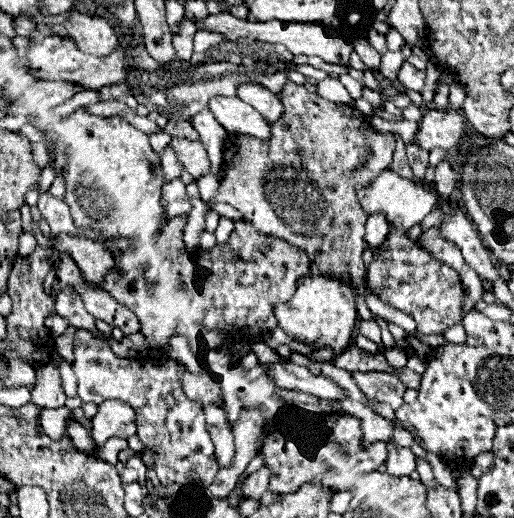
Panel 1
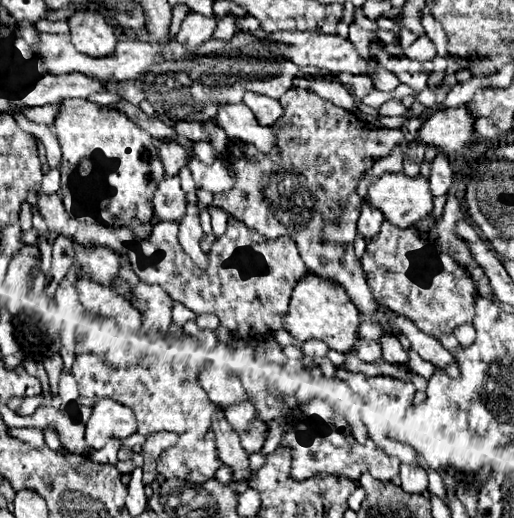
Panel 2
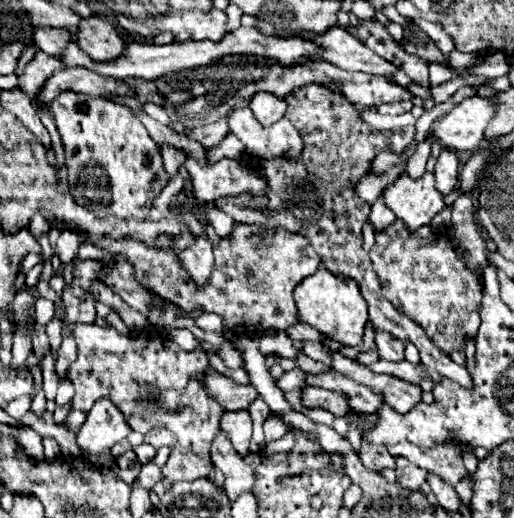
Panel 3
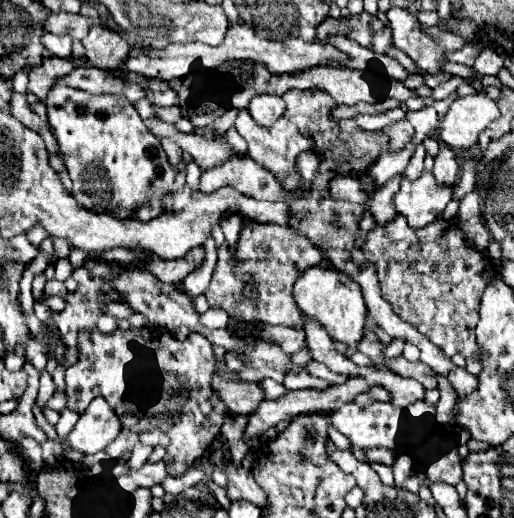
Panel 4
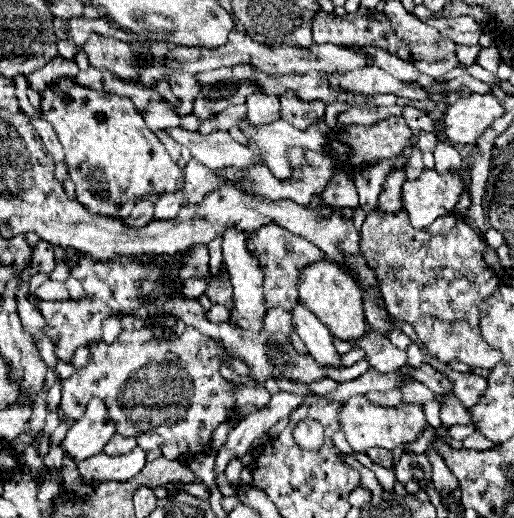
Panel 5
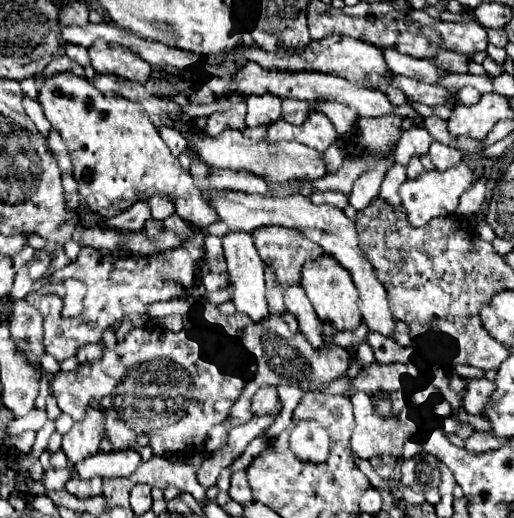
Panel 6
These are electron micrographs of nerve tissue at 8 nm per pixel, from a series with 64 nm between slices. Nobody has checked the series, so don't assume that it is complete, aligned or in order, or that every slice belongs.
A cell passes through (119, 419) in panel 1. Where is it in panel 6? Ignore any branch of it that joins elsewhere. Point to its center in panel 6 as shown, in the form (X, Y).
(84, 439)

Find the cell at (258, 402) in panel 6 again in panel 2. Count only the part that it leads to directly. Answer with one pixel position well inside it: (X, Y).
(224, 389)

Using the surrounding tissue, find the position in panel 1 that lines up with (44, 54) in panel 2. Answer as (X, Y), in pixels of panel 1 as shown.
(51, 58)

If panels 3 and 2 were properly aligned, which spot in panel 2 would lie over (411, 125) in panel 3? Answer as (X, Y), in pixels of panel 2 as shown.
(404, 125)

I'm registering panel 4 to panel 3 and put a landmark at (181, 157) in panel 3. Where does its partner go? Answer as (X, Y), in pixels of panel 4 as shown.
(183, 155)

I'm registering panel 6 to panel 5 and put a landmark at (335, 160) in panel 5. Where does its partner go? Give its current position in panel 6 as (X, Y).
(333, 159)

